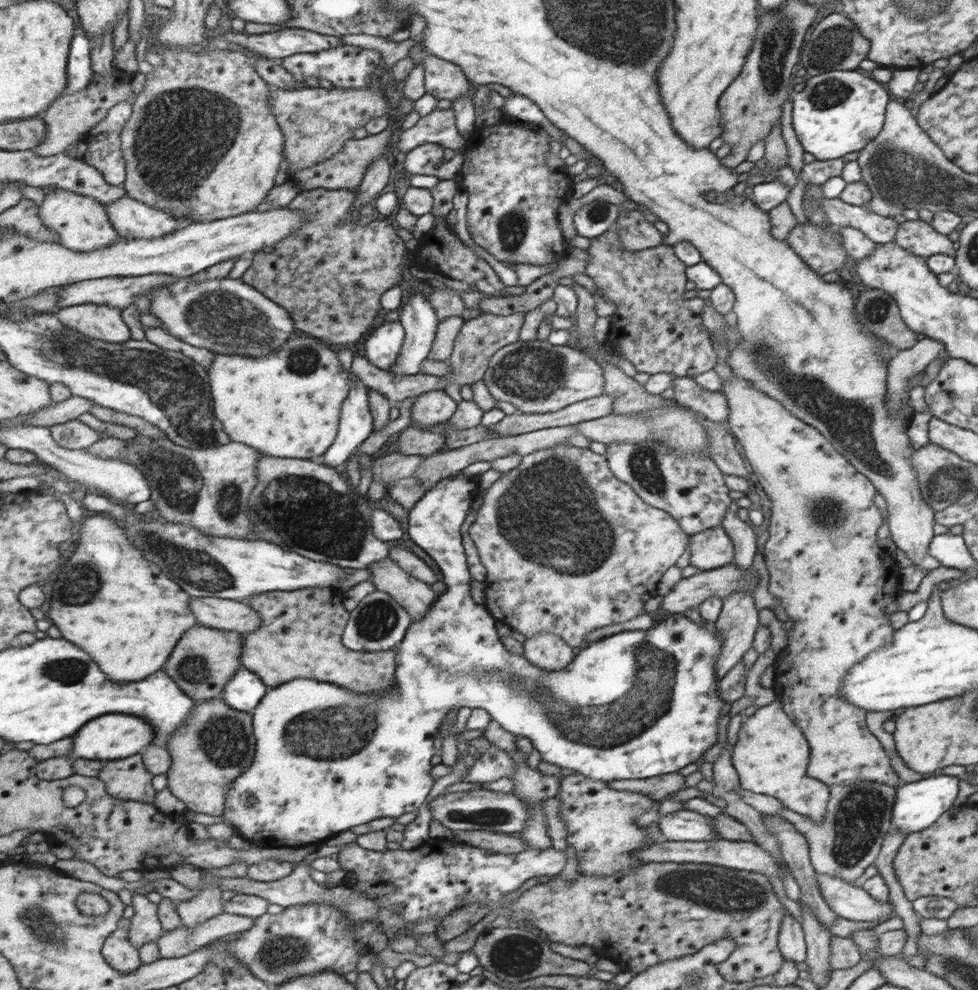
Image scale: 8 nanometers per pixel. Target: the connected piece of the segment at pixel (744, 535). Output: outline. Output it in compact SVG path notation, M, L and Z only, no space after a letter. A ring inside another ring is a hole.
M732 511L725 514L721 527L724 527L734 546L734 557L731 563L740 569L749 569L753 555L756 553L756 528L741 521Z

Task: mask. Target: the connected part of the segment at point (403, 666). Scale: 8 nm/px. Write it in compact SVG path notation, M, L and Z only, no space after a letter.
M454 473L450 475L446 479L439 479L434 486L429 489L419 500L415 502L412 508L408 510L408 521L407 521L407 534L409 538L417 545L437 566L441 571L441 576L443 576L443 584L445 584L446 589L444 592L436 596L433 603L431 603L431 607L429 607L429 611L423 615L423 619L419 619L419 621L413 623L412 626L408 627L408 632L404 634L404 641L401 642L401 645L397 647L396 654L396 677L397 684L393 687L393 690L378 690L377 694L373 696L373 694L351 694L351 692L345 692L345 688L339 688L339 686L333 686L333 684L327 684L327 682L317 682L317 680L311 680L311 678L296 678L291 682L286 682L281 686L277 685L275 688L270 688L268 693L265 695L265 698L262 699L255 711L251 714L253 716L253 724L254 731L256 734L256 739L258 740L258 744L256 746L256 757L254 761L251 763L251 766L244 770L232 784L232 789L228 790L226 794L227 800L225 803L225 810L222 816L224 817L224 822L230 824L232 828L243 838L247 839L252 845L256 845L257 847L265 848L267 847L275 847L279 848L279 846L283 847L301 847L305 845L311 845L316 843L323 843L327 839L333 837L339 832L343 832L343 830L347 830L351 828L351 826L359 826L359 824L365 824L365 822L369 822L374 818L397 818L401 816L401 814L405 814L405 812L417 811L417 808L425 802L425 798L427 798L427 793L433 784L433 777L429 775L429 769L432 767L429 760L431 760L431 756L435 754L436 750L433 748L433 736L435 736L435 730L437 730L437 726L439 726L439 720L443 719L443 716L450 710L458 710L461 706L467 706L470 709L481 709L490 714L490 718L499 724L501 728L504 728L506 731L509 731L511 734L517 735L518 737L529 738L530 742L533 743L533 748L537 750L540 754L540 760L545 762L550 762L551 764L555 763L559 768L569 768L574 770L575 773L584 774L589 780L595 779L598 781L610 781L610 780L627 780L627 779L642 779L647 777L657 777L660 775L664 775L667 773L675 773L683 766L687 766L688 764L694 763L699 756L703 756L703 750L705 748L711 747L711 744L715 744L717 740L717 720L723 717L723 708L725 708L725 704L727 702L719 700L717 694L715 694L715 688L717 688L717 681L721 678L716 678L714 675L714 665L715 658L719 656L719 650L721 650L721 638L720 632L716 632L717 628L715 628L715 624L707 623L703 621L703 625L699 626L699 624L693 624L689 619L687 619L681 613L675 614L666 614L662 615L661 618L657 619L654 622L654 625L649 630L627 630L624 632L618 632L606 637L603 637L601 640L597 640L587 646L584 650L579 650L579 653L576 656L573 656L573 662L570 662L566 668L562 668L561 670L543 670L538 666L535 666L533 663L529 662L525 658L521 658L521 656L515 656L515 654L511 654L511 652L507 652L501 644L499 644L499 640L497 640L497 634L495 634L495 620L493 620L492 616L489 615L488 608L483 608L483 606L479 606L479 604L475 604L473 600L471 600L471 596L469 596L469 572L467 572L467 564L465 564L465 556L463 556L463 548L461 548L461 534L459 534L459 530L461 530L461 524L463 524L463 518L467 516L467 512L470 512L469 506L471 506L471 502L473 502L473 498L475 498L475 486L477 486L477 482L475 480L469 480L469 477L463 475L462 473Z

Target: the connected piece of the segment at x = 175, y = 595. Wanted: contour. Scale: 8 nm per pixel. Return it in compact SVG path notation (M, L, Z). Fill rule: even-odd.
M88 513L83 515L77 527L80 531L79 546L76 546L75 554L70 554L69 560L63 562L63 570L54 586L53 608L48 616L53 618L54 626L61 628L63 639L77 642L77 646L97 658L101 670L105 670L109 678L117 682L137 682L150 677L163 669L167 660L172 658L172 653L184 634L199 624L196 615L189 608L193 597L181 589L177 582L173 582L157 563L145 558L144 550L129 538L126 529L119 527L111 515L110 518L105 518Z

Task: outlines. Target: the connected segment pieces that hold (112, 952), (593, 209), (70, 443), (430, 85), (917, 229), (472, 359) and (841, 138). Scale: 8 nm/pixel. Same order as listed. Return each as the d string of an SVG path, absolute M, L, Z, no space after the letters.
M117 929L110 932L102 953L107 962L123 974L134 972L142 965L140 949L133 946L129 929Z
M593 200L580 207L572 216L572 220L577 235L591 239L604 234L616 222L617 216L618 205Z
M78 419L63 422L63 424L55 424L48 426L51 430L53 440L62 448L71 450L88 449L92 444L95 444L99 439L99 432L93 430L83 424Z
M429 54L420 63L424 70L424 94L430 94L437 101L457 100L473 85L459 66L445 59Z
M906 220L896 228L893 243L907 253L926 259L933 254L945 254L954 258L953 237L938 234L929 223Z
M483 313L463 321L457 332L449 356L449 370L443 375L447 383L473 386L484 376L492 353L512 342L521 342L521 326L525 326L525 313L511 313L507 316Z
M855 69L833 70L808 77L804 87L791 99L790 124L793 134L801 149L817 160L834 160L849 152L864 149L865 144L877 138L884 126L884 116L887 112L887 92L883 86L873 82L871 78L861 76Z

